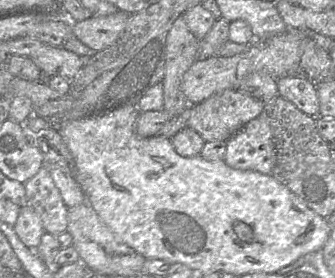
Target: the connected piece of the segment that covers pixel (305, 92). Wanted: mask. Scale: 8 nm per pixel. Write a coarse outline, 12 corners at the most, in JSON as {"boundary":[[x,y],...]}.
{"boundary":[[291,75],[276,80],[279,96],[318,117],[315,85]]}

